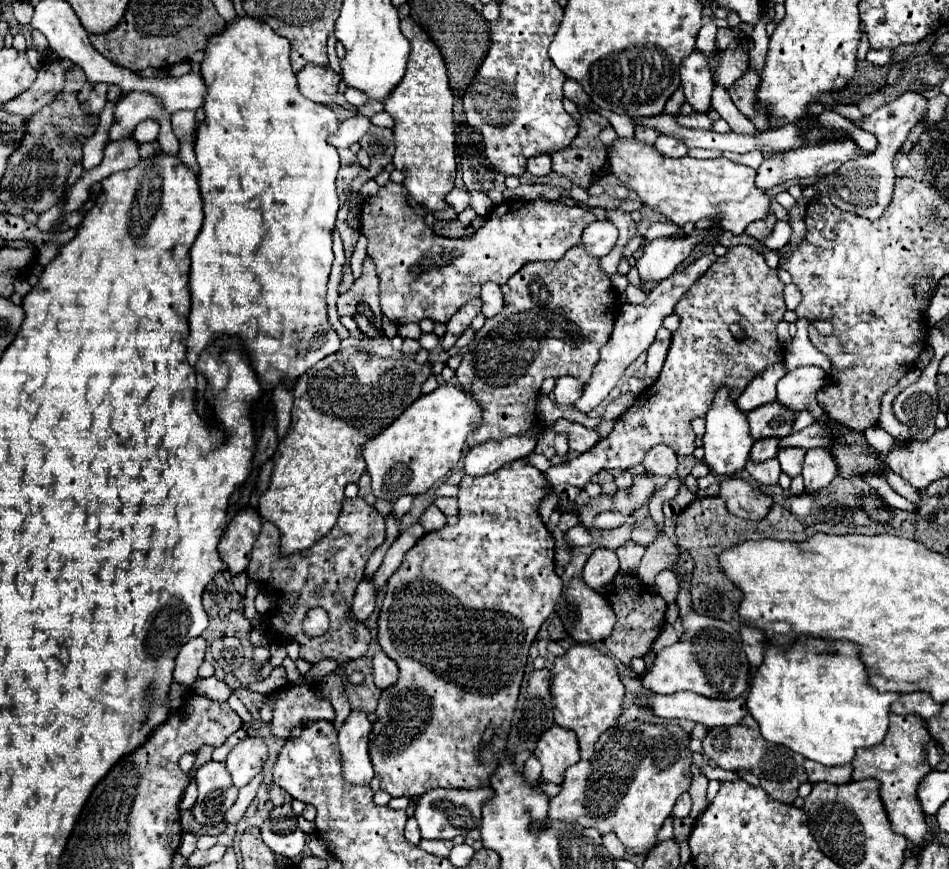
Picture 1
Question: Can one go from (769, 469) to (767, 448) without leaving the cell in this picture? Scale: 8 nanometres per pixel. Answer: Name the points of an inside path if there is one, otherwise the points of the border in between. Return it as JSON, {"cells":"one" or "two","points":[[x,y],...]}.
{"cells":"two","points":[[749,457],[753,457],[753,459],[756,462],[763,462],[764,460],[776,457]]}

